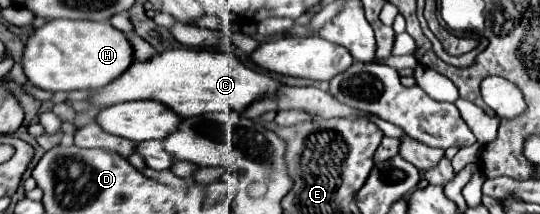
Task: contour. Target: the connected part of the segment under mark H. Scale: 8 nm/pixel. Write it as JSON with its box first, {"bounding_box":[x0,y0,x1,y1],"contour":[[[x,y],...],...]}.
{"bounding_box":[22,19,132,93],"contour":[[[52,19],[28,37],[22,55],[28,83],[50,93],[104,87],[120,77],[130,63],[132,45],[122,31],[104,21]]]}

